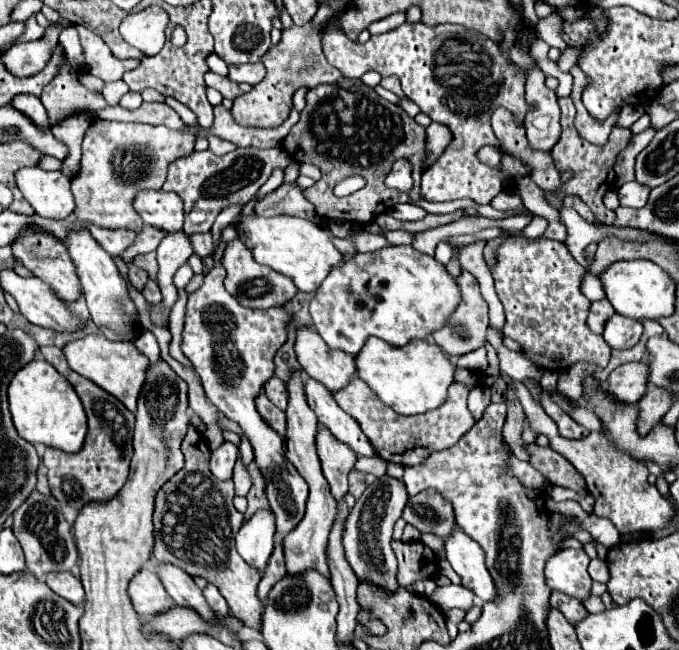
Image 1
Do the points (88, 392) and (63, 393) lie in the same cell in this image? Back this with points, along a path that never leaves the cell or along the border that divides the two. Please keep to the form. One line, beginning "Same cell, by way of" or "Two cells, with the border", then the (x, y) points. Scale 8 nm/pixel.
Two cells, with the border (40, 357), (49, 362), (49, 364), (52, 364), (55, 370), (71, 383), (71, 386), (73, 386), (83, 403), (88, 418), (88, 432), (82, 447)

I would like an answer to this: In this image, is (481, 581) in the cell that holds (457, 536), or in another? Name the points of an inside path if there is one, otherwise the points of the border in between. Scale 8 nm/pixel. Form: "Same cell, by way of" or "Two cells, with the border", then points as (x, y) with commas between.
Same cell, by way of (470, 559)

